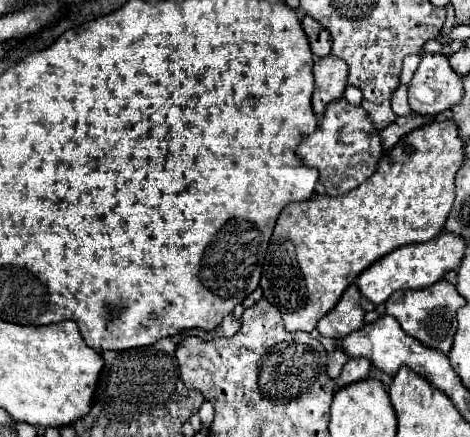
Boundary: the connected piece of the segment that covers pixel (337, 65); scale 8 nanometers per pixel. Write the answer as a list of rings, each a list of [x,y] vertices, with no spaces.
[[[330,54],[326,58],[318,58],[312,70],[316,80],[312,108],[318,122],[322,122],[322,112],[326,110],[326,104],[344,94],[344,88],[348,84],[348,66],[344,60]]]

